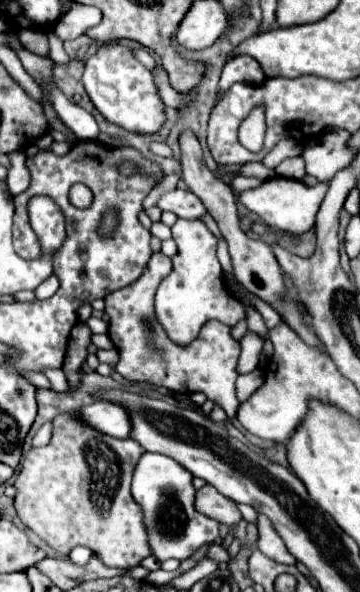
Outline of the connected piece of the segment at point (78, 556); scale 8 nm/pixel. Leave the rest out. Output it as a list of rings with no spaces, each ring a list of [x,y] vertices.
[[[76,546],[72,552],[70,552],[70,556],[68,556],[74,564],[88,564],[88,560],[92,558],[92,552],[88,550],[88,548],[84,548],[84,546]]]

